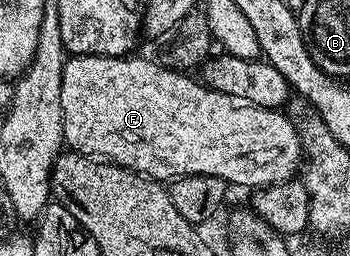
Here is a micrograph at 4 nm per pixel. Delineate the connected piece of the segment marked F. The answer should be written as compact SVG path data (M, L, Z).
M138 54L131 55L129 58L126 56L70 56L66 61L64 70L62 71L62 85L60 86L60 110L64 110L64 144L67 149L75 152L80 152L84 156L91 158L101 158L109 163L118 164L121 168L131 168L133 172L140 172L143 176L149 176L150 179L159 182L173 182L179 180L181 176L215 176L221 180L225 180L227 185L234 186L239 184L242 188L250 188L249 190L257 190L260 188L266 188L272 184L283 184L285 180L295 179L299 175L300 165L303 163L304 157L302 154L302 143L300 141L300 132L288 117L285 116L285 111L276 108L261 108L255 104L247 104L245 100L233 100L228 94L220 94L214 91L213 88L206 87L205 84L199 82L197 79L189 80L191 77L185 72L176 72L172 68L166 67L165 63L159 62L158 64L154 60L141 60Z

